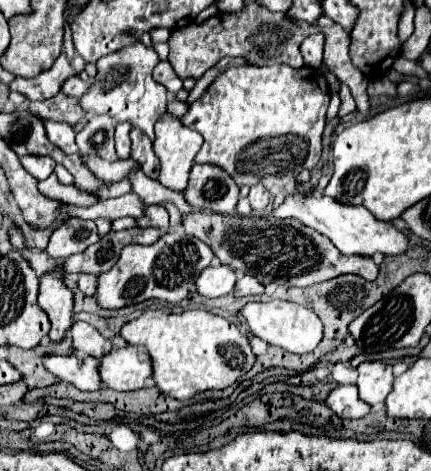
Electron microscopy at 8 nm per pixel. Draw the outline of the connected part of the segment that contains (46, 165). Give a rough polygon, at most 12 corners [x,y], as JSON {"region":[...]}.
{"region":[[21,156],[21,166],[37,180],[55,170],[51,156]]}

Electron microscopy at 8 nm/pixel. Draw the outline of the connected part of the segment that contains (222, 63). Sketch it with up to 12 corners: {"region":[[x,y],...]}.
{"region":[[229,58],[207,70],[189,92],[186,103],[200,98],[215,78],[229,68]]}

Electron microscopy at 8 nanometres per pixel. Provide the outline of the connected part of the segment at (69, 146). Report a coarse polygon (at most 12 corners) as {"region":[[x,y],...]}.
{"region":[[45,122],[47,138],[65,154],[77,152],[75,132],[65,122]]}

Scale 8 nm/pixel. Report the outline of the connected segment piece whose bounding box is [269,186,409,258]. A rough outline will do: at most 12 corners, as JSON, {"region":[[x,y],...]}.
{"region":[[297,186],[269,216],[299,218],[347,256],[399,256],[409,238],[367,208]]}

